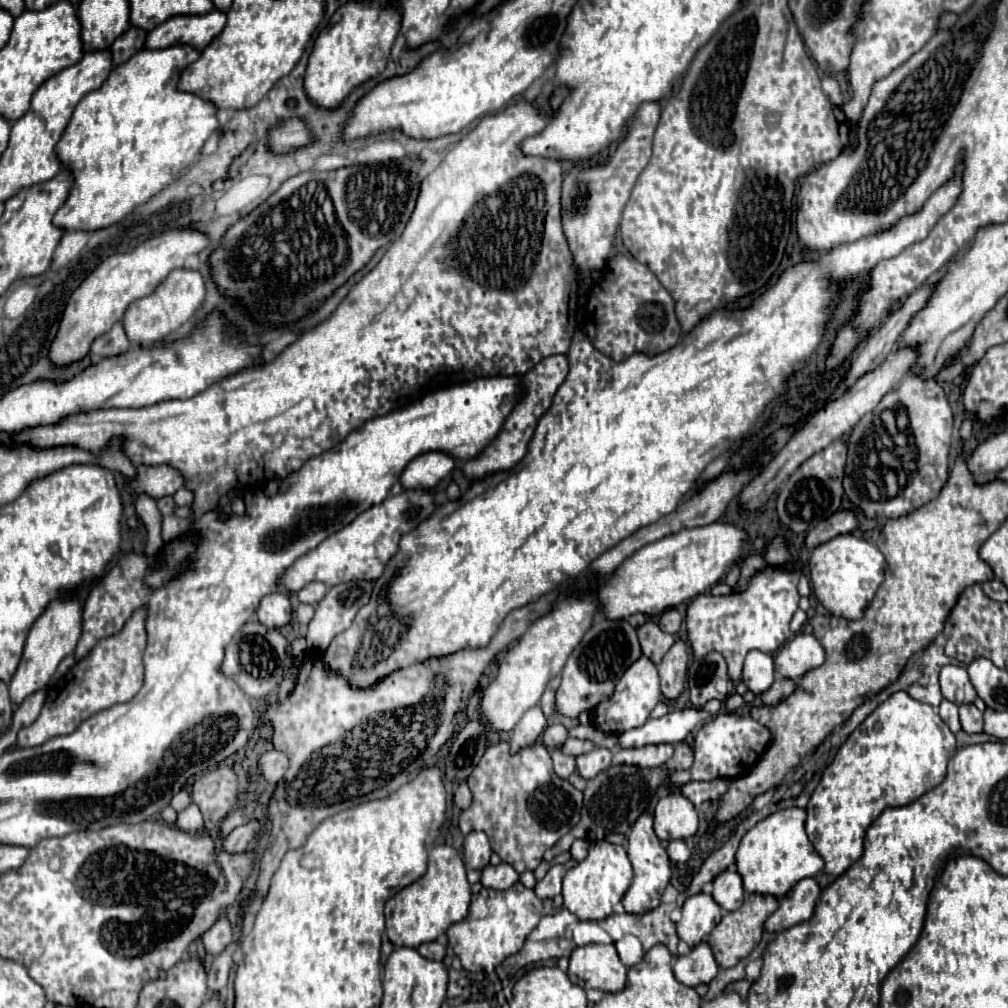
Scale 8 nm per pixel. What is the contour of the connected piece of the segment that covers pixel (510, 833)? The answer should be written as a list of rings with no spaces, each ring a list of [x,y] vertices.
[[[507,741],[487,747],[467,785],[473,793],[473,803],[459,815],[461,833],[485,831],[491,849],[517,873],[535,871],[545,851],[555,847],[579,821],[583,793],[553,773],[551,755],[541,743],[529,745],[515,755],[509,753]]]

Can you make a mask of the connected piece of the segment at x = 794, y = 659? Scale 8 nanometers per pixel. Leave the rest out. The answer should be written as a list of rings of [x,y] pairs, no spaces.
[[[797,633],[775,653],[773,661],[777,673],[799,681],[799,677],[803,677],[809,669],[815,669],[825,661],[825,649],[813,635]]]

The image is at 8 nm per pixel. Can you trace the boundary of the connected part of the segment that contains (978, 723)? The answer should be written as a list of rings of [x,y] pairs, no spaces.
[[[959,705],[959,719],[965,733],[983,731],[983,713],[975,705]]]

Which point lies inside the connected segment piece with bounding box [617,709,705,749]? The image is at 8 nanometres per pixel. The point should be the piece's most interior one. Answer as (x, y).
(676, 725)

